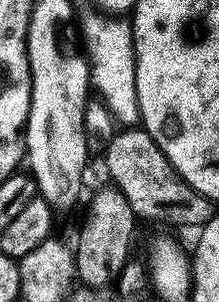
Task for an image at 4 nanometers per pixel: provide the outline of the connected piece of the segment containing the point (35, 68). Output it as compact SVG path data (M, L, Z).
M38 25L38 29L30 27L26 38L32 73L32 97L24 138L28 163L30 159L29 170L37 182L41 198L61 209L77 197L82 187L82 174L86 171L88 150L85 111L92 92L92 67L84 67L84 61L76 59L62 61L54 51L54 45L46 41L46 31L40 27L44 25Z

